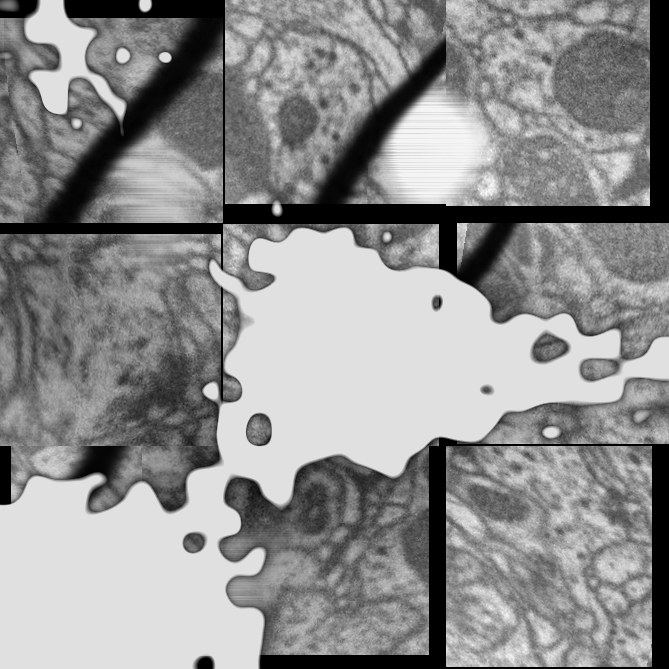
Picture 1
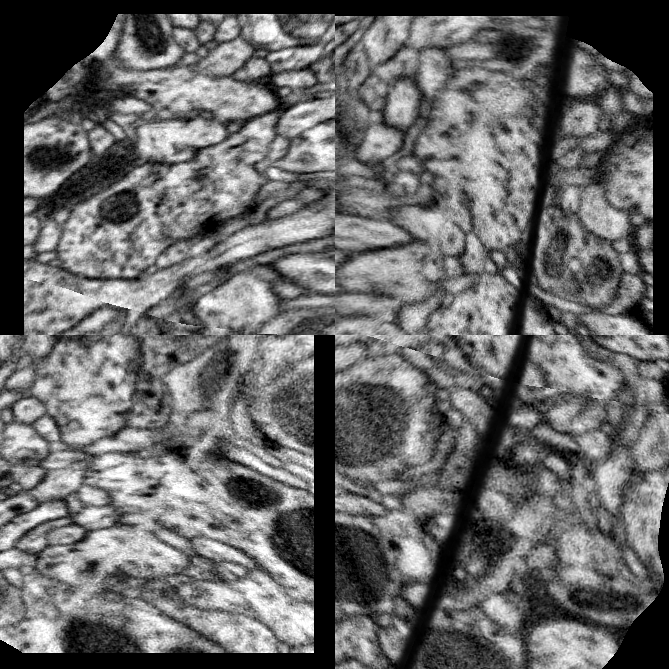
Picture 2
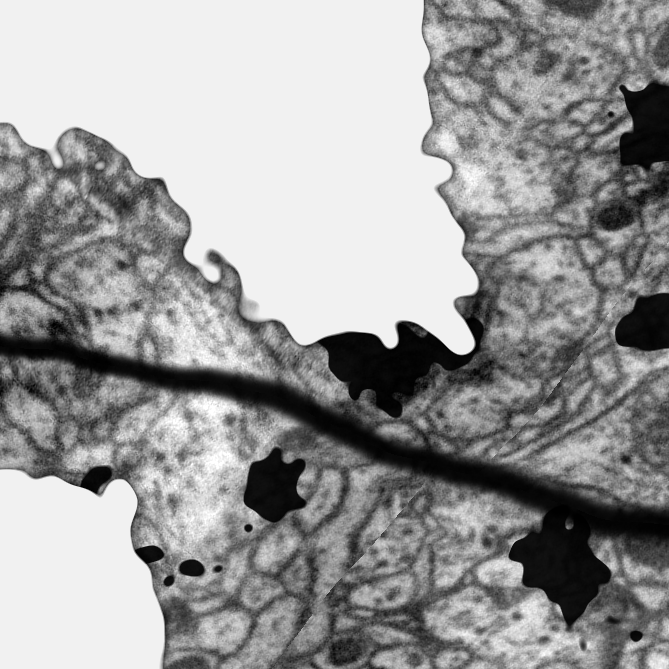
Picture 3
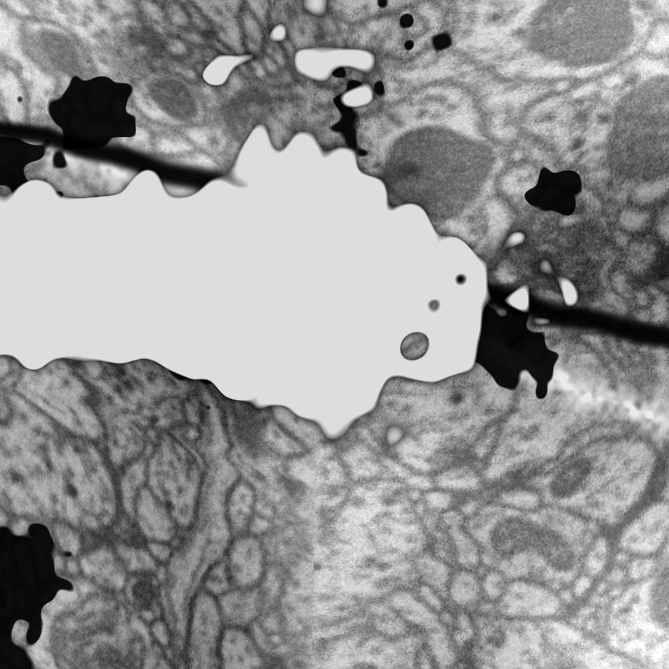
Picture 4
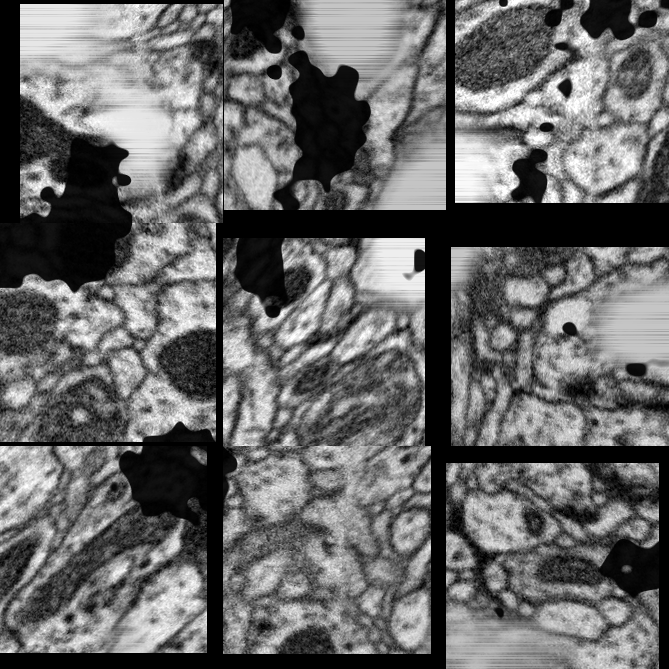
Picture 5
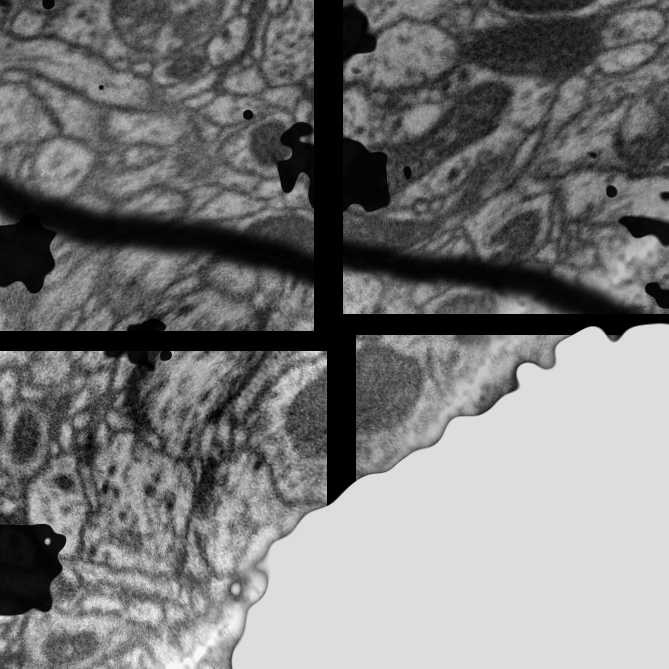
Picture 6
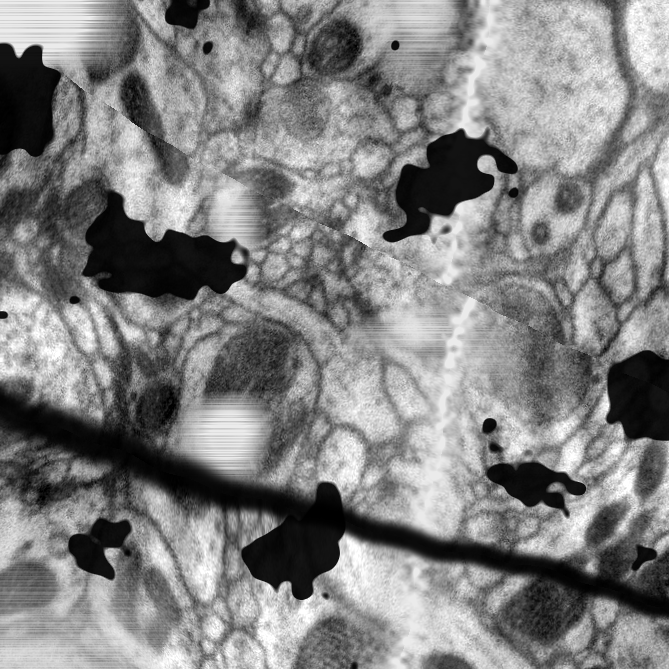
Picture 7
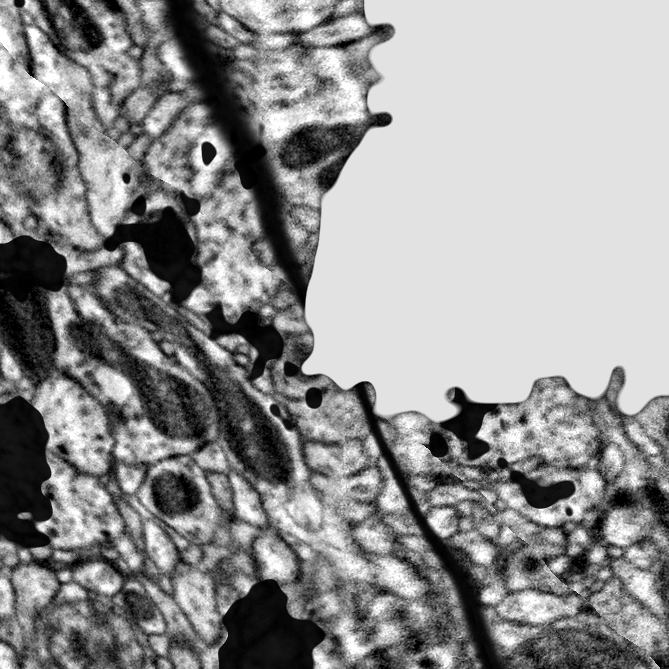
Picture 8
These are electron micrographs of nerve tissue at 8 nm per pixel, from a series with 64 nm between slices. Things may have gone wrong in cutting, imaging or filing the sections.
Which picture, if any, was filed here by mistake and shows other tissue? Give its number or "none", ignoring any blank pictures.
7

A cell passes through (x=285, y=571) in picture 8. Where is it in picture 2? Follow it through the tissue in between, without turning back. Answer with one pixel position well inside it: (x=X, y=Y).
(x=402, y=107)

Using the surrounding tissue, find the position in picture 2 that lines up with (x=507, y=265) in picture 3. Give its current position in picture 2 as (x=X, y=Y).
(x=129, y=418)

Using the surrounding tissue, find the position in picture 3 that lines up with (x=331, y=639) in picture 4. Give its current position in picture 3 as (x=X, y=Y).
(x=161, y=571)

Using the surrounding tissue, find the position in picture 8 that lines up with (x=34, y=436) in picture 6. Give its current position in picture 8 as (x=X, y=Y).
(x=524, y=557)

